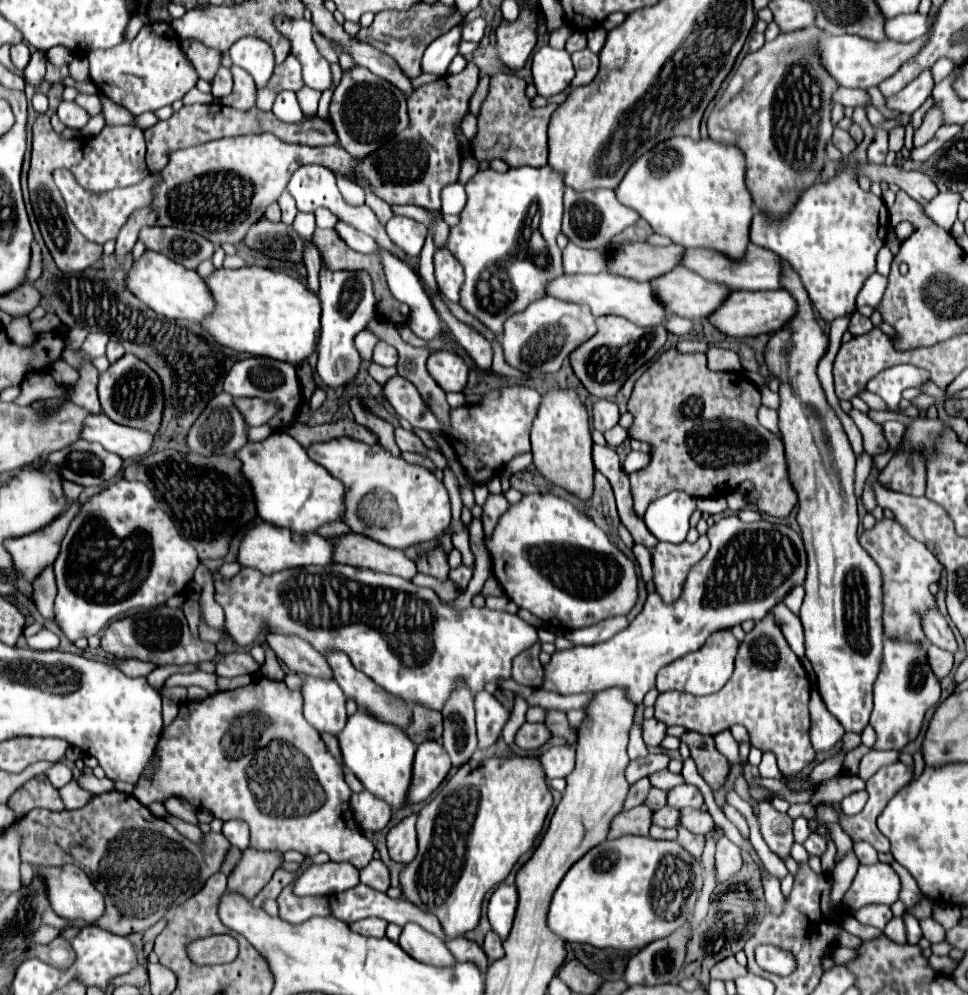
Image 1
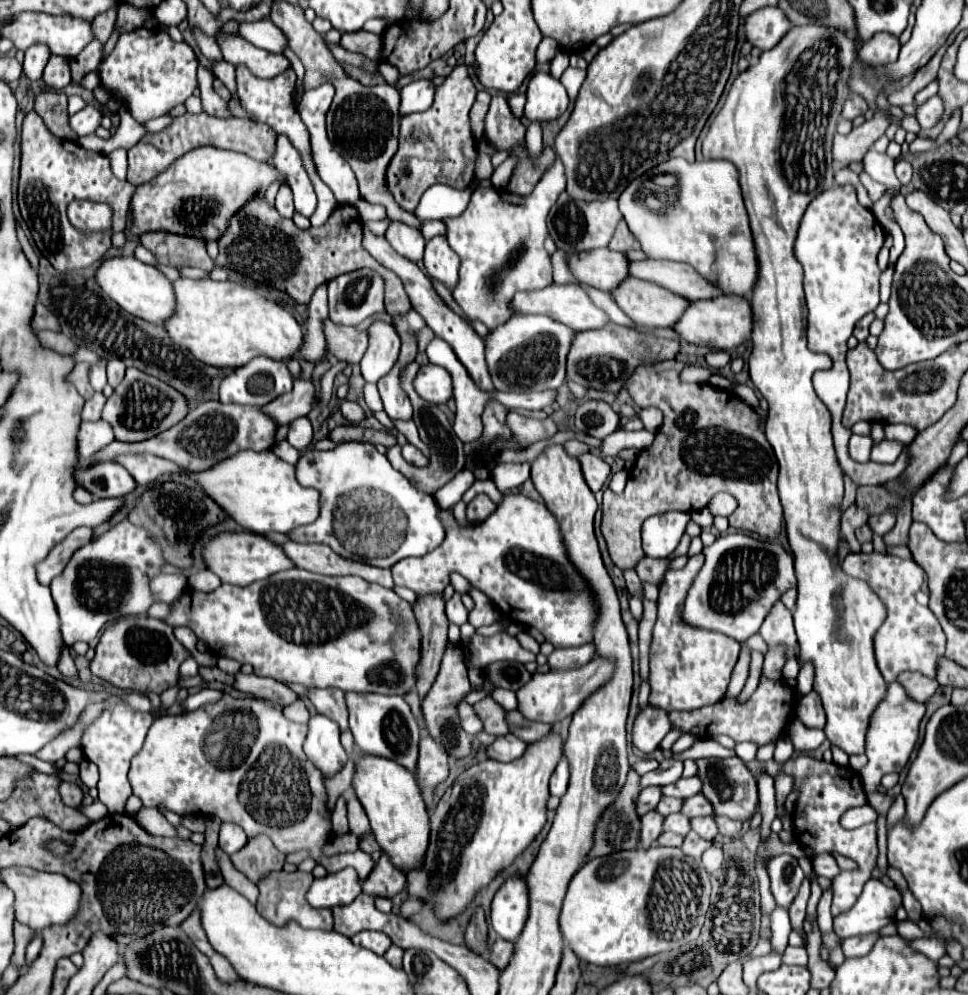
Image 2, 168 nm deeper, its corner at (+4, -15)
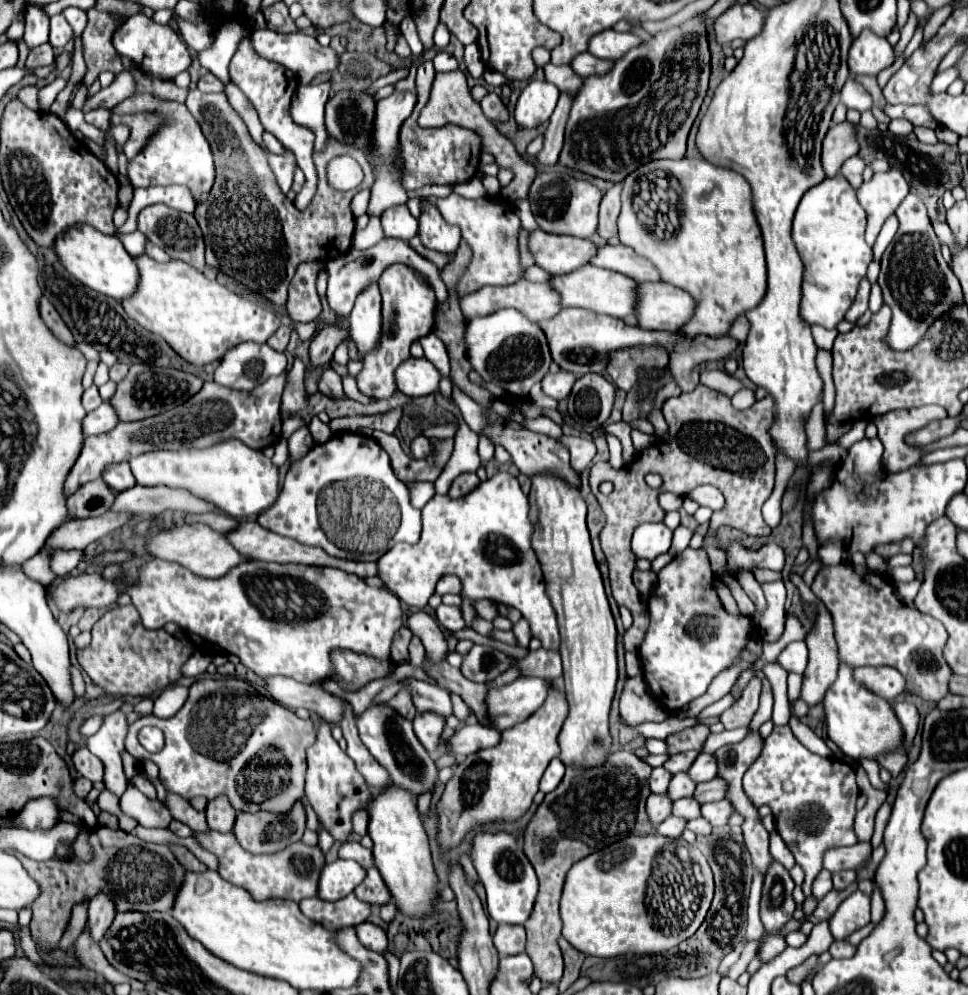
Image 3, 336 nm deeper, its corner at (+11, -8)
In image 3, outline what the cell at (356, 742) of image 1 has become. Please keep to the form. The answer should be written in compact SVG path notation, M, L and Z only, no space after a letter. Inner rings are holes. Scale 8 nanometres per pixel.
M392 780L378 790L372 790L372 802L368 804L370 824L368 834L374 842L374 866L384 876L388 890L392 892L400 912L408 916L430 914L436 900L436 874L432 866L432 852L428 834L424 832L420 812L416 808L416 796L396 786Z

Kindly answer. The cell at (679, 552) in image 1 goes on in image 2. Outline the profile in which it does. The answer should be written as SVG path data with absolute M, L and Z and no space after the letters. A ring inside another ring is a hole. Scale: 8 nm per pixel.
M703 553L689 557L683 569L667 571L659 585L659 617L653 629L653 641L649 651L649 703L665 711L691 711L721 701L739 657L739 641L719 635L715 631L699 631L699 627L687 627L687 623L679 623L683 599L695 575L703 567L703 561Z

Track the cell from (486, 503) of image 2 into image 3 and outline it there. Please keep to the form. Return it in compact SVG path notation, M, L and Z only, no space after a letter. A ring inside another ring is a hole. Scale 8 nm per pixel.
M460 474L460 476L452 482L448 496L454 498L454 500L456 500L456 498L464 498L464 496L470 494L474 488L478 488L478 484L480 484L480 480L478 480L476 474Z

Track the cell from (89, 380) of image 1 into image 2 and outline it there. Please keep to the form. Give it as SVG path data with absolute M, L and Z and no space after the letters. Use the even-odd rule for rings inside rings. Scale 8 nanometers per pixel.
M95 393L93 399L89 399L83 407L83 421L97 421L101 419L101 409L105 405L105 395L103 393Z

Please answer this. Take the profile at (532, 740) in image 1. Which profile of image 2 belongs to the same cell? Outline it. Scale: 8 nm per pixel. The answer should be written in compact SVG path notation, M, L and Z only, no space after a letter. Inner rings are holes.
M503 735L503 737L497 737L493 745L487 747L485 753L489 759L495 759L495 761L513 761L521 757L525 749L527 749L527 743L523 743L521 739L513 735Z

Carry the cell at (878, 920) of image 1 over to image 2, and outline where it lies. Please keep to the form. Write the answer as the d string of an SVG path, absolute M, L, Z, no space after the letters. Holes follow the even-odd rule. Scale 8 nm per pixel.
M871 933L871 935L859 935L859 937L849 937L849 939L843 939L843 955L849 959L849 957L863 957L871 951L873 943L879 939L877 933Z

